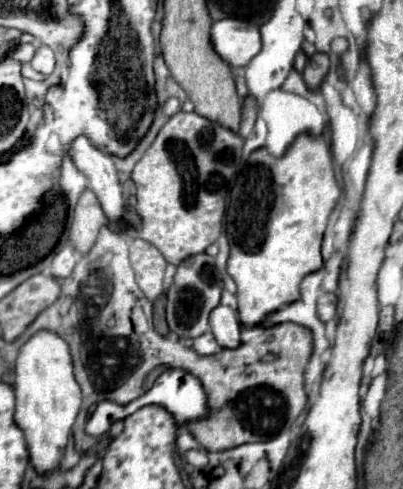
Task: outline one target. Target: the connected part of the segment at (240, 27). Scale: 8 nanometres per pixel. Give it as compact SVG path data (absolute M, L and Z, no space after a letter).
M236 18L212 24L212 44L220 58L234 68L246 66L262 48L258 26Z

